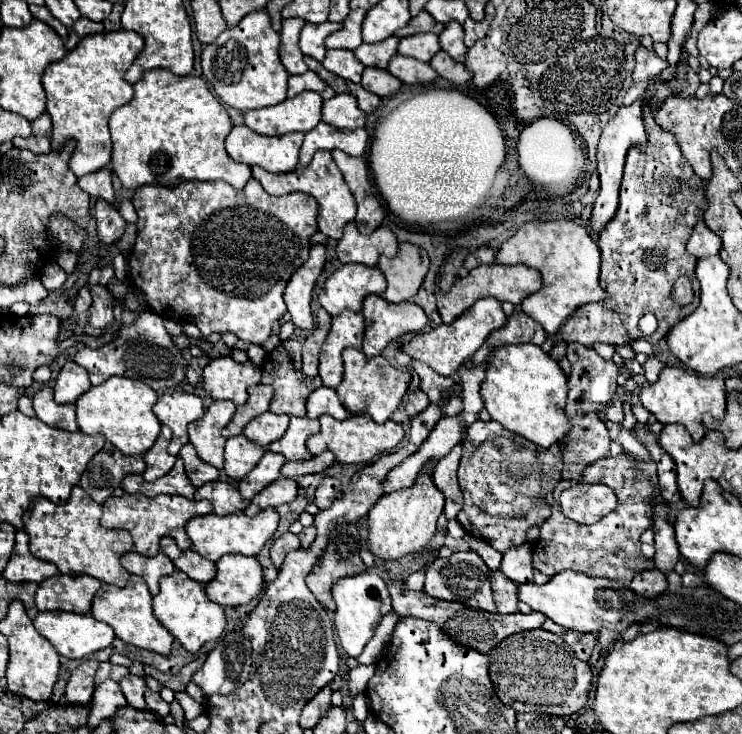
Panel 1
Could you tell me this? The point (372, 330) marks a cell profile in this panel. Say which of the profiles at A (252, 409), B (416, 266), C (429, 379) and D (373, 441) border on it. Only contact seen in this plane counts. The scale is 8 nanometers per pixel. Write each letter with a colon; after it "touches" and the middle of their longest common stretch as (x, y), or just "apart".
A: apart
B: touches (395, 302)
C: apart
D: apart

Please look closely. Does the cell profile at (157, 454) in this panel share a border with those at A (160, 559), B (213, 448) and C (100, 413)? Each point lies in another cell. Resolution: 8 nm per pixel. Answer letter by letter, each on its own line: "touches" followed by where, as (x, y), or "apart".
A: apart
B: apart
C: touches (155, 440)

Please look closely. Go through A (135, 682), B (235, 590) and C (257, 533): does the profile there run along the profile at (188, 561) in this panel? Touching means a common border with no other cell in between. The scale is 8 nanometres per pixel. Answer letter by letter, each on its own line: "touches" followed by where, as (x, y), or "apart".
A: apart
B: touches (215, 574)
C: touches (202, 556)

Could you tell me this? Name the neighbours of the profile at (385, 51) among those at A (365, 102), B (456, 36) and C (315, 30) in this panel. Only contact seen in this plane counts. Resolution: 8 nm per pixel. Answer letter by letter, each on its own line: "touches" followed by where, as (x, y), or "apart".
A: apart
B: apart
C: apart

